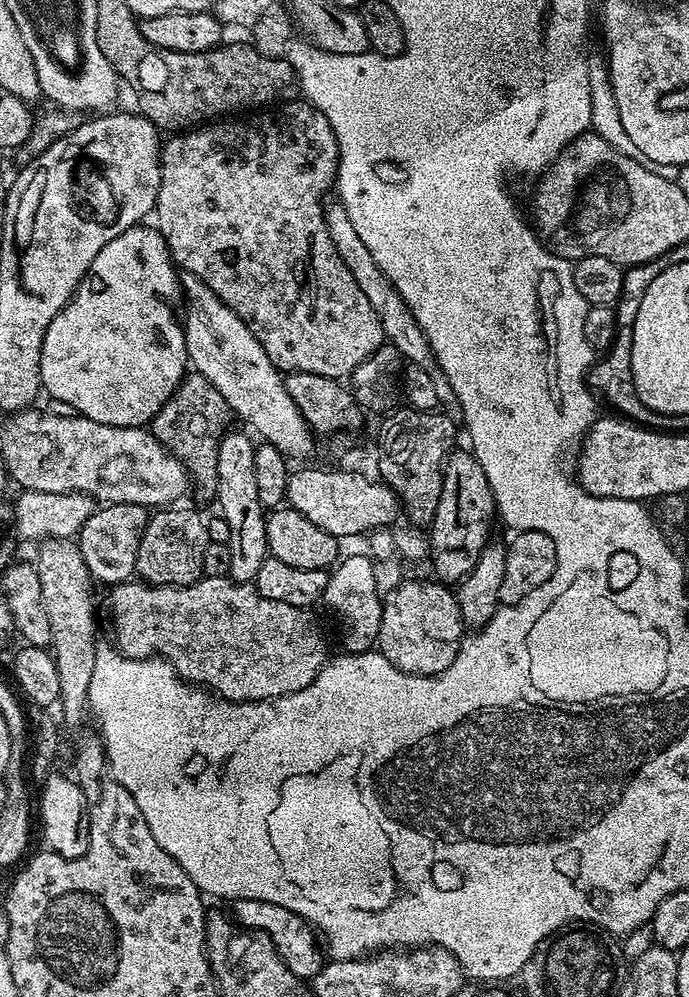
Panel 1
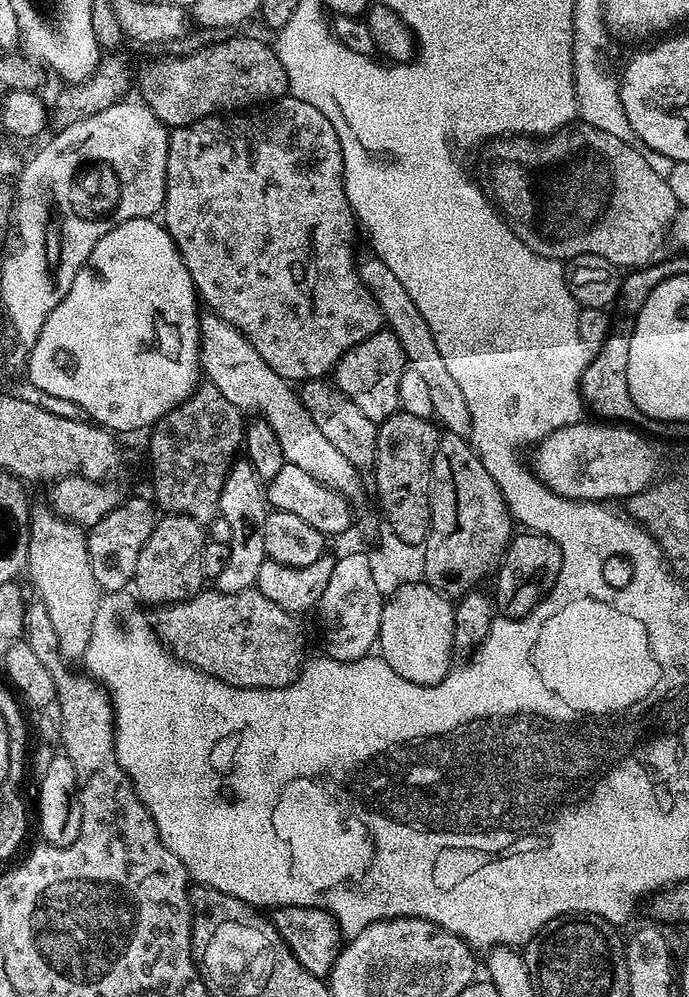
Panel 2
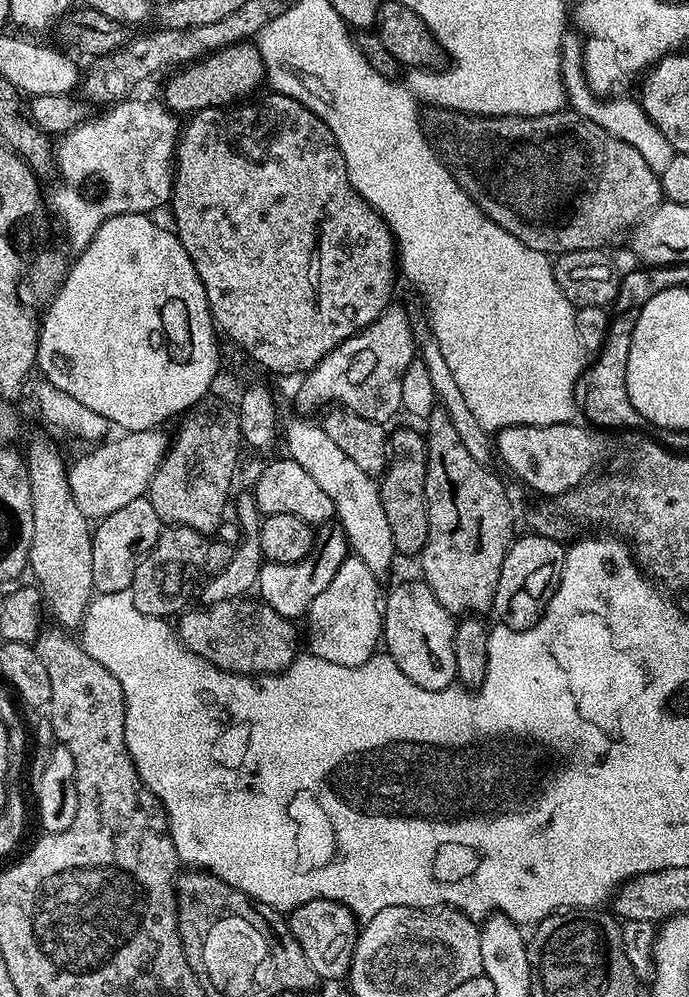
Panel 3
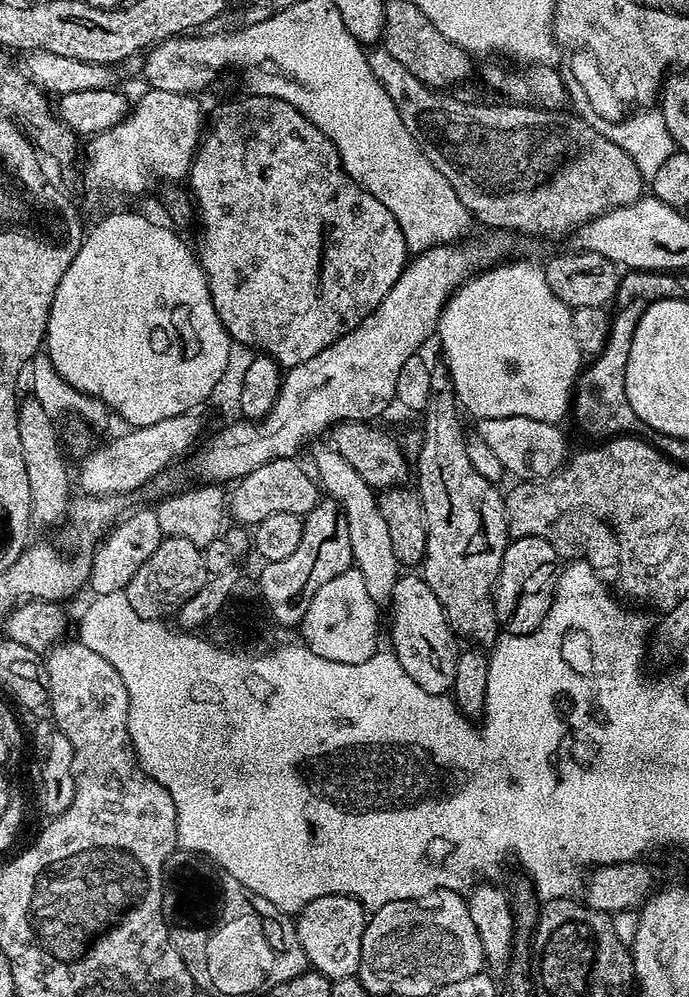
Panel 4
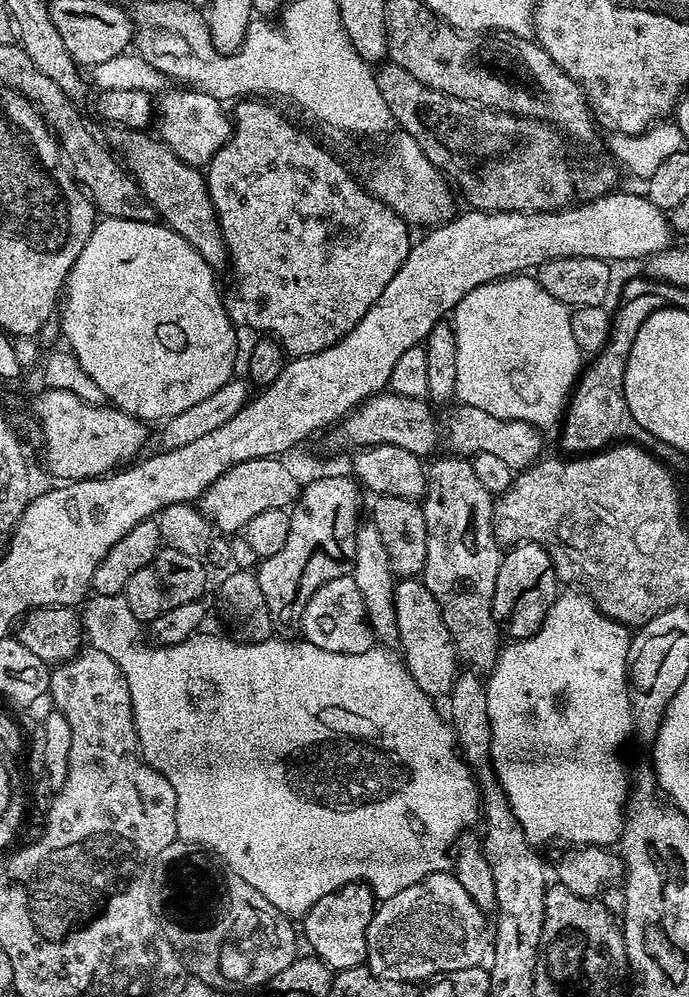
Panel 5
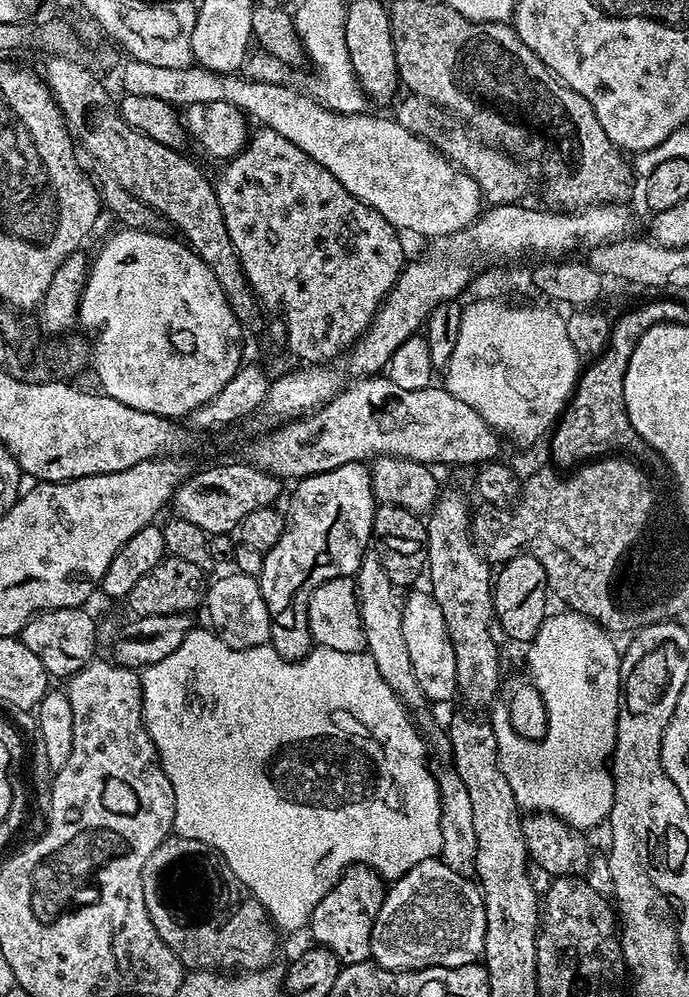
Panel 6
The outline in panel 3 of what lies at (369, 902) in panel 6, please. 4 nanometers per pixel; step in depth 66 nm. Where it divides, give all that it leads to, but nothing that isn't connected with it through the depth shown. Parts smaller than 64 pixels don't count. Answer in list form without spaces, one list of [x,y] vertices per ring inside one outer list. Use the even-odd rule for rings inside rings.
[[[333,900],[306,902],[291,909],[287,922],[288,929],[294,934],[298,946],[302,946],[302,954],[306,954],[306,962],[310,962],[310,966],[321,981],[343,981],[347,977],[356,949],[358,921],[345,904]]]

